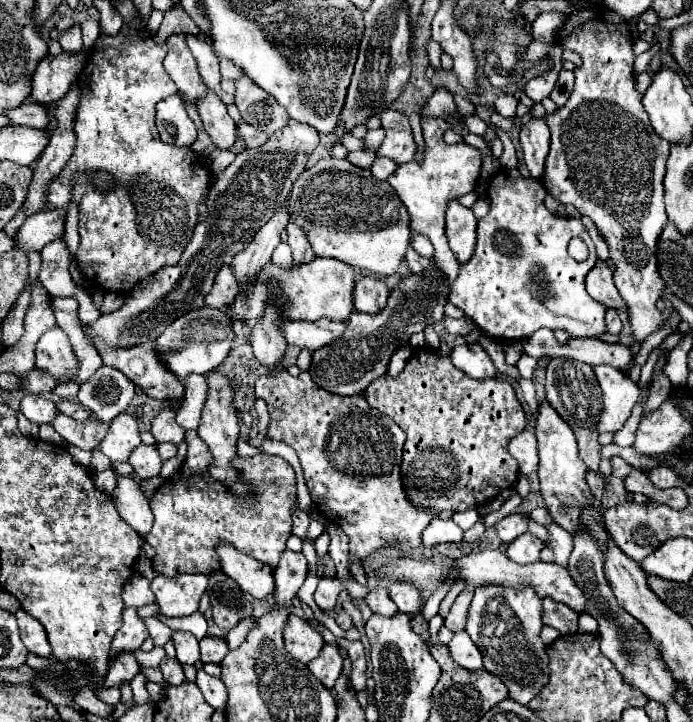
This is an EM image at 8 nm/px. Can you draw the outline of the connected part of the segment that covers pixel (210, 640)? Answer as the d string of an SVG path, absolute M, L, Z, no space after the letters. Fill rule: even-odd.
M206 635L200 641L200 653L202 653L202 663L220 663L222 657L226 657L226 653L228 653L224 637Z

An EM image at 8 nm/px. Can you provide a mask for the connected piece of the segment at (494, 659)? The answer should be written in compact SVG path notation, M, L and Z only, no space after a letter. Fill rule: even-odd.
M478 587L474 593L474 599L468 609L468 623L466 623L466 633L470 639L476 643L476 647L482 653L484 669L498 675L502 683L510 691L510 699L516 703L526 705L538 691L548 683L548 655L544 649L544 643L540 639L540 629L542 629L542 599L536 595L532 587Z

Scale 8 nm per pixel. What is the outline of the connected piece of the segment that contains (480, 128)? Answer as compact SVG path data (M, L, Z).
M466 115L466 121L468 121L468 131L470 133L476 133L476 135L486 133L486 123L478 115Z

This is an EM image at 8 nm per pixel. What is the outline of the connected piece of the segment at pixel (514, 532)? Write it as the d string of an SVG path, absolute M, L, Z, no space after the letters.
M512 513L496 525L496 535L500 537L502 543L512 543L516 537L528 531L528 521L530 521L528 513Z

